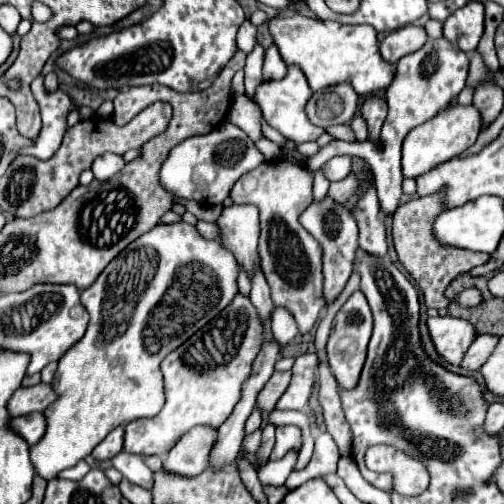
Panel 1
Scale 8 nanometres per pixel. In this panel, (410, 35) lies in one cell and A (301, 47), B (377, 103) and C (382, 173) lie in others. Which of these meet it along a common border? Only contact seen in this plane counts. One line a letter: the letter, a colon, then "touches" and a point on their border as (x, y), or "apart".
A: touches (382, 56)
B: apart
C: touches (412, 52)

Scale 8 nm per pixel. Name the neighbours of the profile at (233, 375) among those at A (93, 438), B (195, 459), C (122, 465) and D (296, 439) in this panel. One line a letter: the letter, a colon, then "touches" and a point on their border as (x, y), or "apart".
A: touches (170, 352)
B: touches (186, 432)
C: touches (132, 453)
D: apart

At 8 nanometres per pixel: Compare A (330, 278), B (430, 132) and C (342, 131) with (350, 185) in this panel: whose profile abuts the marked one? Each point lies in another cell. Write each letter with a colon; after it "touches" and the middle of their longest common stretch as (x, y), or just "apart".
A: touches (333, 201)
B: apart
C: apart

